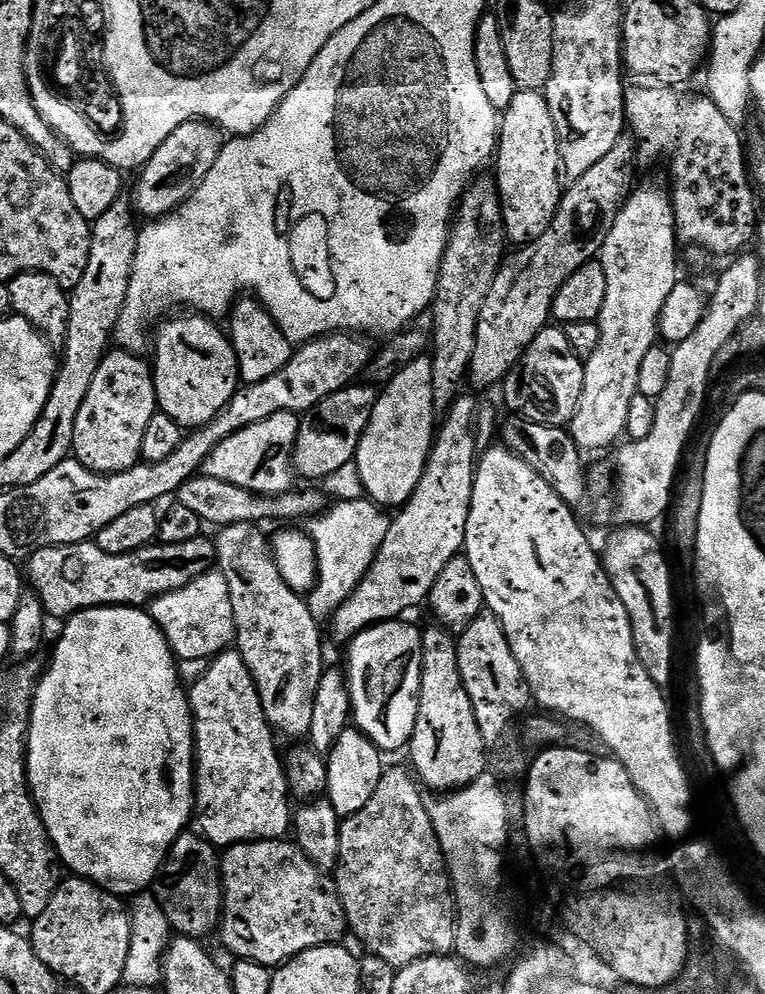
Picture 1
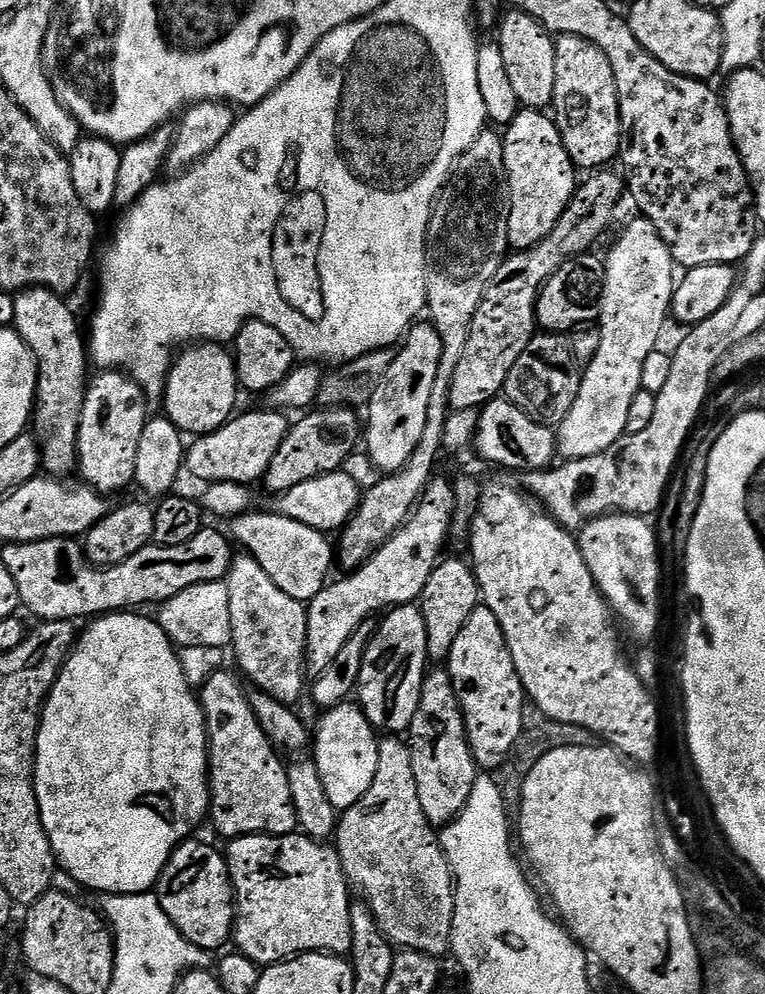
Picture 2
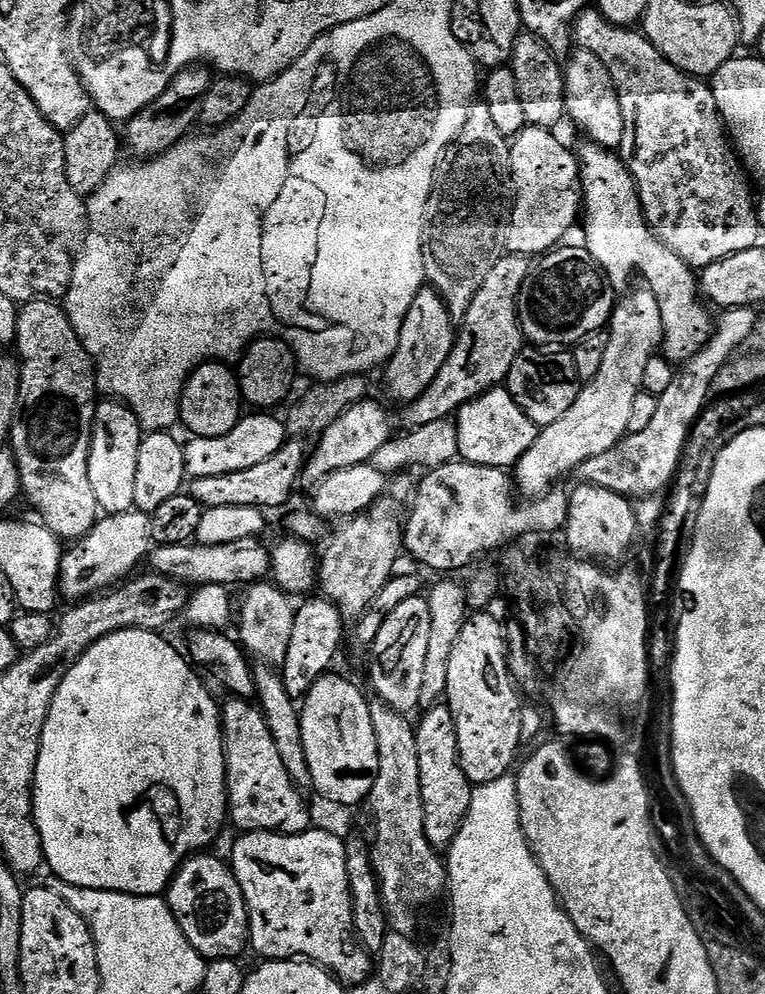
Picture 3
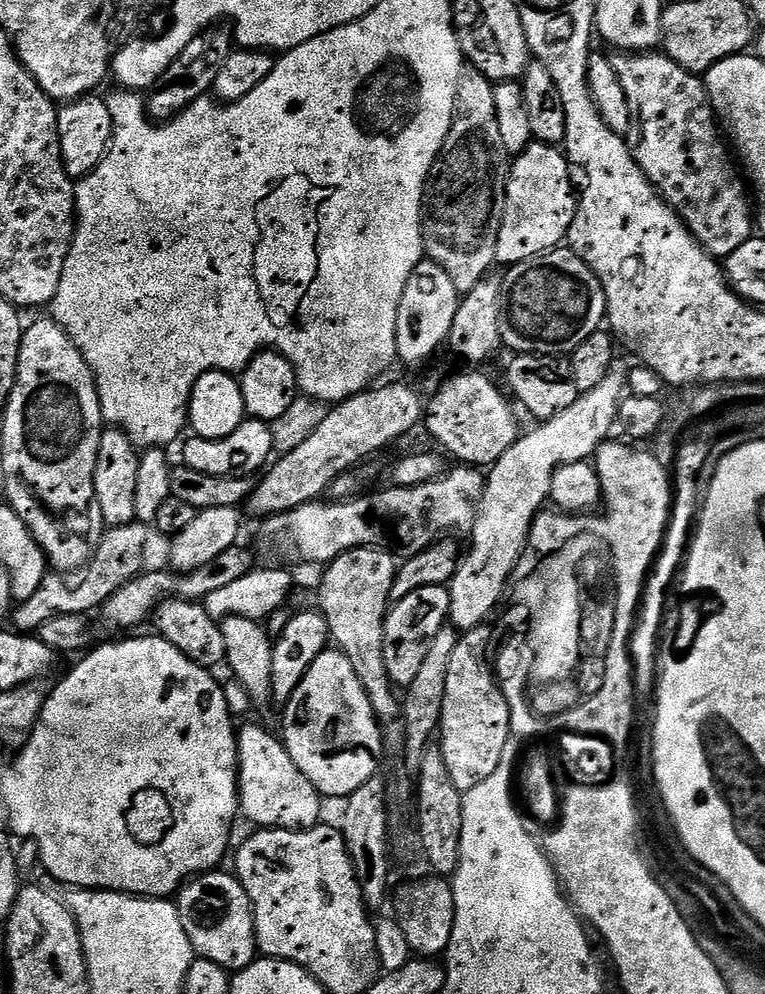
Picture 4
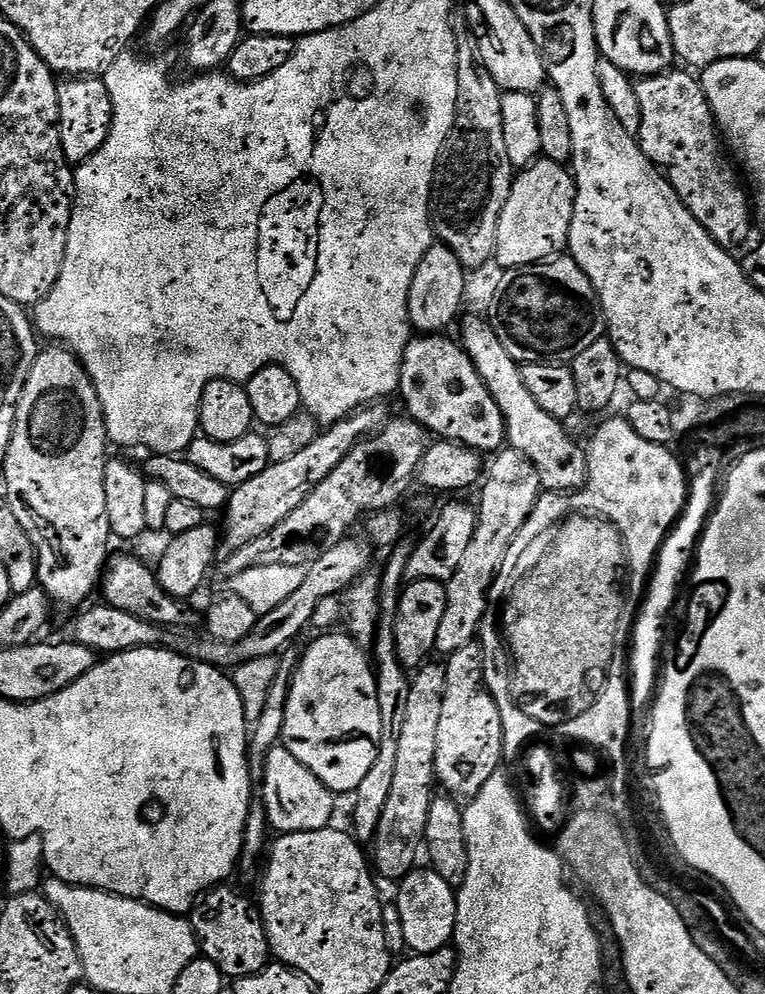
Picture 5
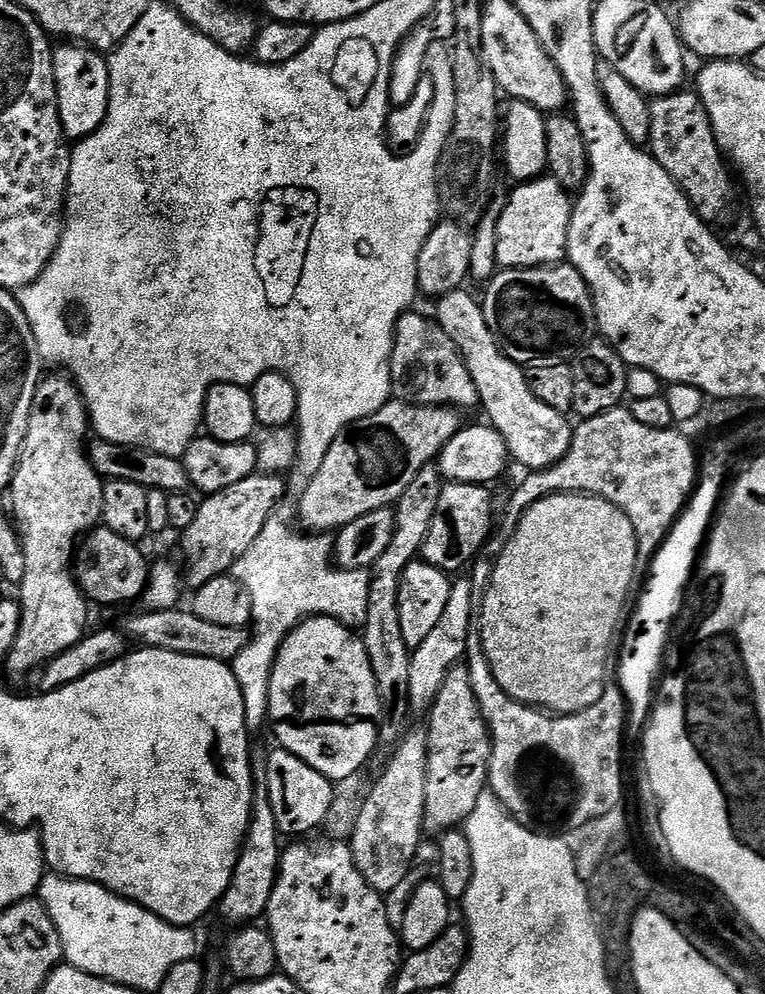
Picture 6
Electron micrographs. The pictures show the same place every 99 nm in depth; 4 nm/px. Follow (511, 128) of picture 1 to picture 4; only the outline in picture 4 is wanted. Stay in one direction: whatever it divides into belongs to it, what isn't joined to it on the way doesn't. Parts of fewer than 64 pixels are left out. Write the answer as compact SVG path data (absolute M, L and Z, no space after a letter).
M533 142L510 164L508 189L504 195L504 217L500 223L496 264L511 266L561 247L574 222L578 196L572 192L573 169L559 147Z

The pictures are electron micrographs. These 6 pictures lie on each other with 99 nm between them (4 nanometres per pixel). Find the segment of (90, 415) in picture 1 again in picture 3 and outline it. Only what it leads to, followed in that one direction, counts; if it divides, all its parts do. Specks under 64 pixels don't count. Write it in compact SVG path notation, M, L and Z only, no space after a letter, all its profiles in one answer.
M104 398L97 403L90 438L88 473L96 506L101 513L113 516L136 508L134 481L138 471L138 446L141 435L138 418L119 400Z

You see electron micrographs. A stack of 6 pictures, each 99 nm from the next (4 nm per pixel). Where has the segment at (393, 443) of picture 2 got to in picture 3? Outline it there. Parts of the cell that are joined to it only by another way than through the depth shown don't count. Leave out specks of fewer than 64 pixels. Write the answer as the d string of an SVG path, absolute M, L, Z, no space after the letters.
M424 286L410 302L406 318L402 322L402 332L398 338L396 353L388 361L384 372L384 384L396 400L411 402L417 400L432 385L438 370L446 362L453 344L456 342L457 329L446 302L437 294L435 288Z

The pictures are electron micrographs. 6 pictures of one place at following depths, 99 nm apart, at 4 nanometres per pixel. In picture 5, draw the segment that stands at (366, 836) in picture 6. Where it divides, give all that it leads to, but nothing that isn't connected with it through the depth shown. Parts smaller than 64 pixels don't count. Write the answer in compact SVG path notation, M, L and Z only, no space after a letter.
M425 663L415 669L411 677L410 695L406 701L406 719L402 722L398 755L394 761L394 782L390 785L390 798L386 798L386 810L382 810L382 818L378 822L376 839L370 844L370 856L374 861L375 871L379 875L381 872L386 879L393 882L403 880L417 867L416 855L419 852L421 855L422 852L426 818L430 814L430 802L438 784L438 725L442 718L442 698L446 698L446 670L443 663L432 663Z

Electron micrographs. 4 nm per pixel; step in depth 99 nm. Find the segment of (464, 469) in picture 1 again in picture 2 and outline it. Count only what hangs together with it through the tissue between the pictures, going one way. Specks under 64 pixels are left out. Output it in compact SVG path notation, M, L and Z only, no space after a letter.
M433 479L420 497L416 511L365 564L349 571L348 577L337 584L328 582L316 597L307 602L304 658L307 671L313 677L320 676L322 670L338 658L342 646L350 642L350 634L354 634L362 622L372 620L375 612L412 606L423 597L426 582L430 582L430 574L441 559L440 551L450 540L452 517L455 515L456 490L453 481Z

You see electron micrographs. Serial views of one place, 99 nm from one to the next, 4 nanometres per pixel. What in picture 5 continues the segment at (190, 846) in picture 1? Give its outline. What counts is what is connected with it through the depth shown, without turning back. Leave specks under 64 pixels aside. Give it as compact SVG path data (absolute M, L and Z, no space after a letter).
M228 887L209 888L196 901L190 913L198 952L203 959L214 962L225 978L253 976L270 964L264 919L260 917L260 909L253 901L251 904L242 893Z

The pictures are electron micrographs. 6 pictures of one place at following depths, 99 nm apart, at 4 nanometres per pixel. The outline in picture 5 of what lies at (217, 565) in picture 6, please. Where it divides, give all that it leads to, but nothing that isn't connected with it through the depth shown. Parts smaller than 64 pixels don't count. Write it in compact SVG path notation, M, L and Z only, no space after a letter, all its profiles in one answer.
M377 402L371 406L365 406L358 412L353 412L345 420L339 420L337 424L327 425L317 435L306 450L294 454L294 458L289 458L287 462L269 463L262 474L250 478L231 489L226 507L223 509L224 530L222 528L222 548L225 553L238 550L246 546L246 542L254 542L254 538L262 538L267 532L272 532L279 524L302 502L306 502L316 486L346 458L346 454L355 444L361 440L377 433L390 419L387 403Z

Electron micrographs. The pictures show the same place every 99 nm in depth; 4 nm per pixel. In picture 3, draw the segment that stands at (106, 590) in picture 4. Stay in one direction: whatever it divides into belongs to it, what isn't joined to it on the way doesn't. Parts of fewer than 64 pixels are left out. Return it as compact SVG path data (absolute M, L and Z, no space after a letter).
M133 510L113 516L101 515L96 525L65 551L60 563L59 595L63 599L65 596L68 602L79 602L119 585L139 569L136 567L143 560L145 563L149 559L153 547L152 518L149 513Z

